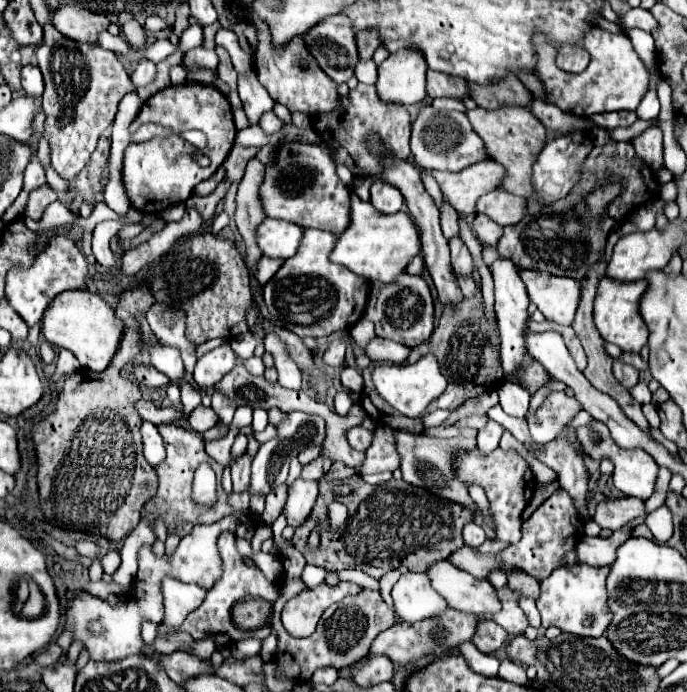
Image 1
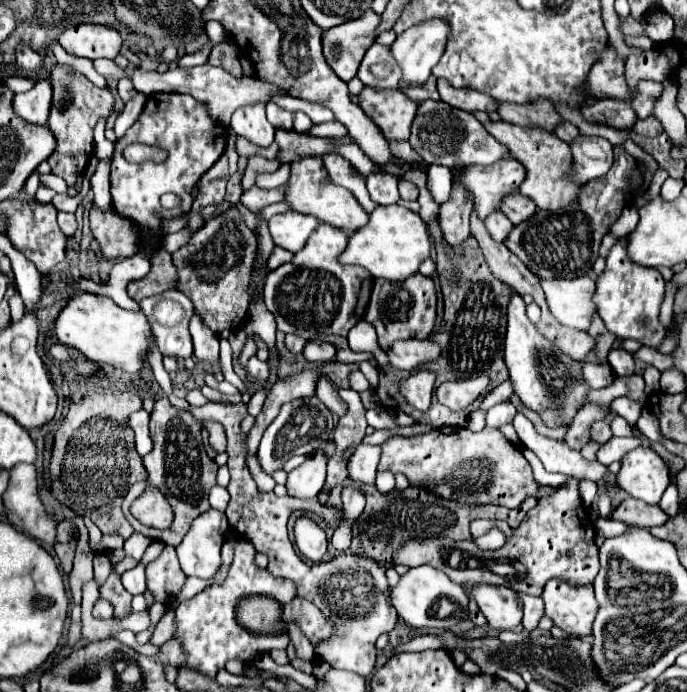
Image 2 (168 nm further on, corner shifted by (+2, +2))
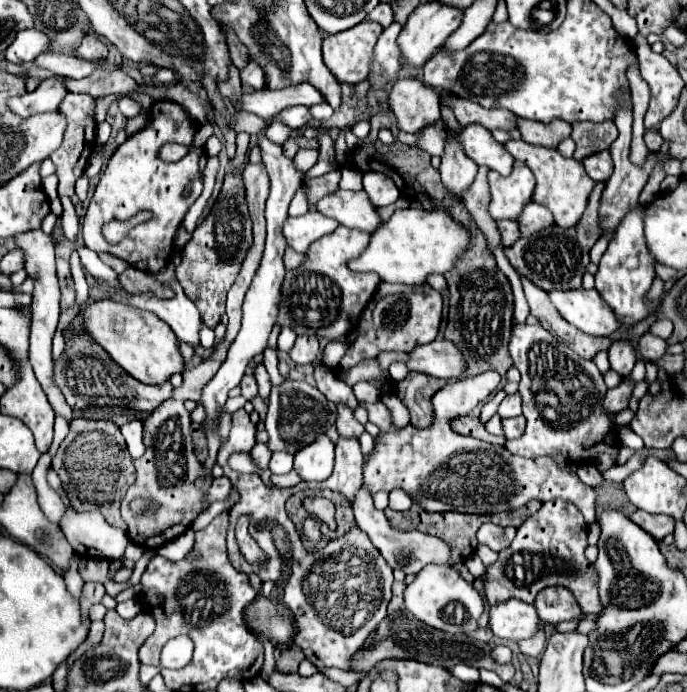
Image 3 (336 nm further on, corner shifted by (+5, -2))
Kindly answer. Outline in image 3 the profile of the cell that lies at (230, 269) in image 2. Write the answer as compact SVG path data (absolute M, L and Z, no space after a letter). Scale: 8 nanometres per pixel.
M228 171L224 177L222 191L210 211L210 215L196 227L192 239L184 245L180 253L180 265L176 265L176 277L184 289L184 293L194 299L202 321L208 327L216 327L220 315L224 313L226 293L232 287L246 251L252 243L252 219L246 207L246 189L242 183L240 171Z

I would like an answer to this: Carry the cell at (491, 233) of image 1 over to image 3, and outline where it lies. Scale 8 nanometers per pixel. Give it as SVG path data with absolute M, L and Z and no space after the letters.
M502 219L498 221L498 229L500 229L500 235L502 235L502 241L506 247L510 247L510 243L516 243L520 235L520 227L518 227L518 221L508 221L508 219Z

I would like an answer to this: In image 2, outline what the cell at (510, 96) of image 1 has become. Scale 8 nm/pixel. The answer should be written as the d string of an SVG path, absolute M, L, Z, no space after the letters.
M537 99L533 103L523 103L523 105L497 101L497 113L503 121L515 123L515 125L537 125L547 131L553 131L555 125L561 121L551 101L547 99Z

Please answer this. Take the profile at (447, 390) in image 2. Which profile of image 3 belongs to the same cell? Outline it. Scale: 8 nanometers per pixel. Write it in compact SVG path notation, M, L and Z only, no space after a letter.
M486 371L484 375L466 377L442 387L430 399L434 407L434 421L424 429L416 429L412 425L402 429L394 427L388 407L382 401L364 405L370 421L380 427L380 433L374 439L374 453L364 465L364 485L372 495L376 491L402 489L426 511L460 511L478 515L510 513L524 507L532 499L544 503L560 497L574 503L584 515L586 525L592 525L596 521L594 489L584 485L568 469L562 469L552 457L526 459L510 455L510 451L502 445L464 437L450 429L452 418L471 412L496 390L498 383L500 375L496 371Z

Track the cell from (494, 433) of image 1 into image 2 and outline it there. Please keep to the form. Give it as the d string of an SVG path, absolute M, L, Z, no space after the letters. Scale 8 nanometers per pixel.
M511 401L499 403L499 405L495 405L495 407L491 407L491 409L487 411L487 419L485 419L485 421L487 421L487 427L499 429L501 425L511 423L513 417L515 417L515 413L517 413L517 409L515 409L515 405L513 405Z

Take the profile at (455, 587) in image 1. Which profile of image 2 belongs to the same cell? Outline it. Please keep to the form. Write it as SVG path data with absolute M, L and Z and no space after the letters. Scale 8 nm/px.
M477 583L477 585L465 585L465 593L469 599L475 599L481 613L487 617L489 625L497 631L513 629L521 623L523 611L517 605L517 593L509 587L501 585L489 585L489 583Z

